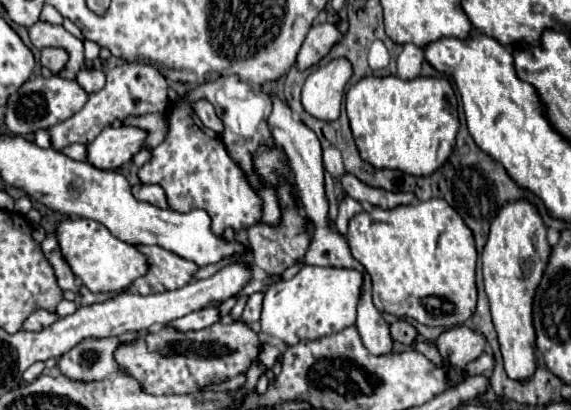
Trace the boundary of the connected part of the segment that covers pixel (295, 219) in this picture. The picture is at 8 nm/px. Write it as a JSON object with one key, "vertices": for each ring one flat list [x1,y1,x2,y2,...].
{"vertices":[[281,184,279,186,279,202,283,208,283,220,279,226,267,226,267,224,255,224,249,228,249,244,253,250,253,264,263,268,267,274,283,274,291,264,301,262,305,258,305,252,311,244,311,234,305,232,303,224,305,218,299,214,299,208,291,196,291,186]]}

